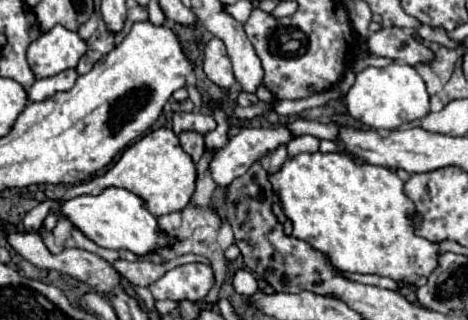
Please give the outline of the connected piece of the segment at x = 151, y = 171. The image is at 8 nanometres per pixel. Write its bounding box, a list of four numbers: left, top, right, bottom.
[72,128,196,216]

